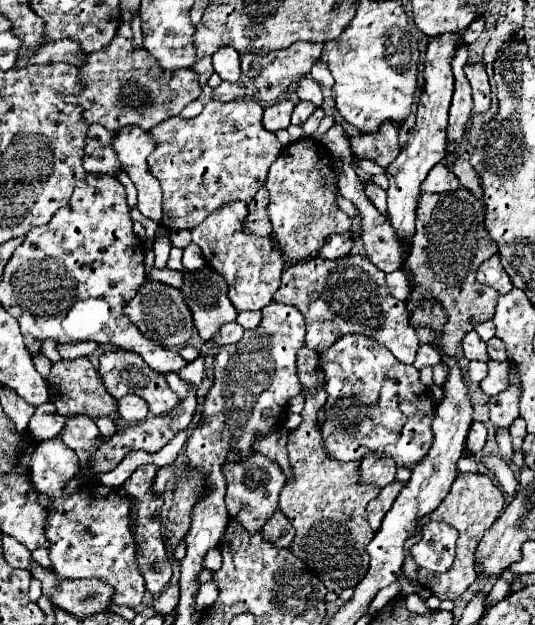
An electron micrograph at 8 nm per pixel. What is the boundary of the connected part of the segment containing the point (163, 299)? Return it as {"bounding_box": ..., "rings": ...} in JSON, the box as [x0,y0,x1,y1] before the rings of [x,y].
{"bounding_box":[124,281,194,347],"rings":[[[146,281],[142,289],[136,293],[136,297],[126,303],[124,307],[130,323],[134,323],[148,339],[162,343],[162,347],[182,347],[188,343],[194,327],[192,327],[192,313],[188,311],[188,305],[184,303],[178,289],[168,287],[164,283],[152,283]]]}

